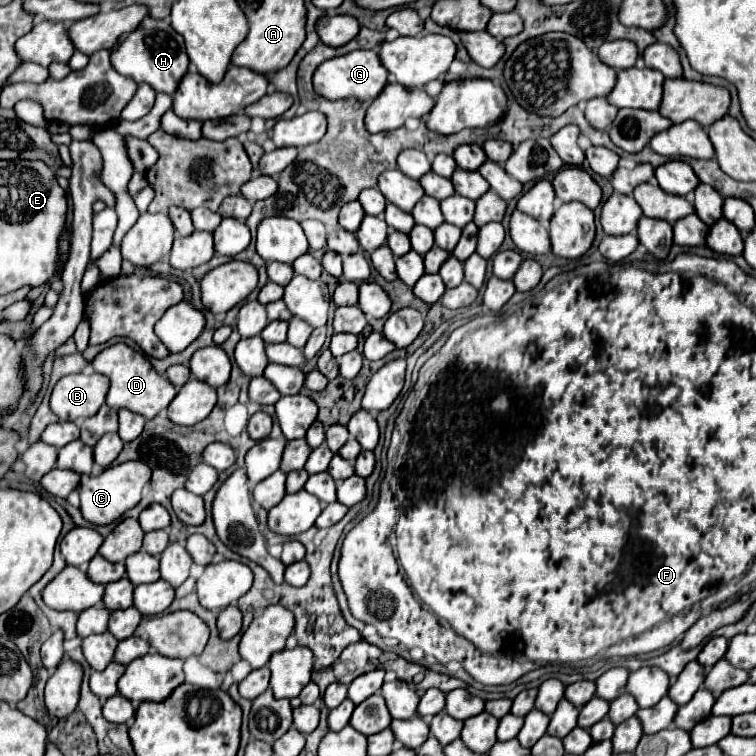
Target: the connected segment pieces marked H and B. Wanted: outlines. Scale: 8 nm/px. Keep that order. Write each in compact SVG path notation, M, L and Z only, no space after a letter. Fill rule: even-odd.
M145 17L139 27L119 39L119 43L111 49L111 65L117 73L133 79L135 83L147 83L155 91L173 93L181 81L181 77L187 73L189 57L185 51L183 37L171 27L167 19L151 19ZM149 35L149 41L147 41Z
M93 373L93 375L65 375L57 381L51 393L51 411L59 417L59 421L79 421L95 415L103 405L107 395L107 377Z

